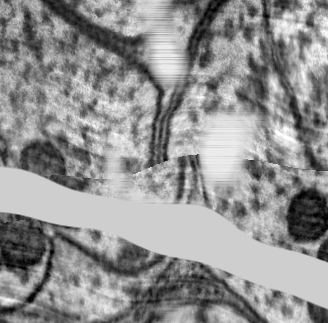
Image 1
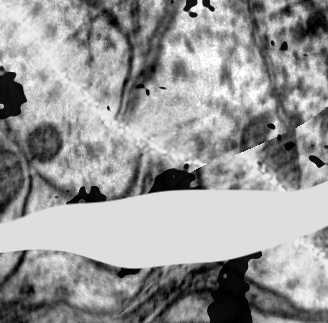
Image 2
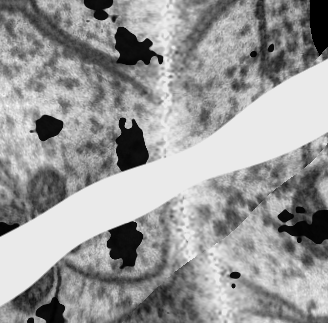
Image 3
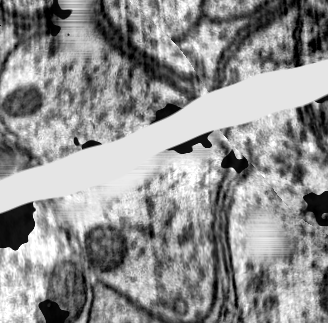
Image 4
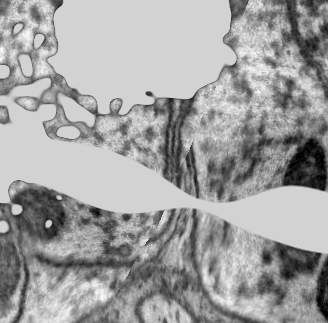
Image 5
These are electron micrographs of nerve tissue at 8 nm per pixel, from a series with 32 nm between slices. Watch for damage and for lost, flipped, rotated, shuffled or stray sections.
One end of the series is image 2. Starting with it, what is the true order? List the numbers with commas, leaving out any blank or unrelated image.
2, 3, 5, 4, 1

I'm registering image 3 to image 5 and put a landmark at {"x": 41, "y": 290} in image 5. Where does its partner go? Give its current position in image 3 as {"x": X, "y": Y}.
{"x": 69, "y": 292}

